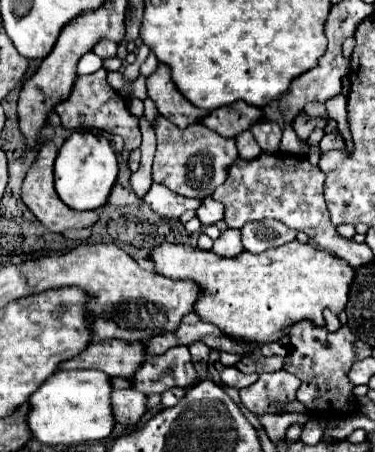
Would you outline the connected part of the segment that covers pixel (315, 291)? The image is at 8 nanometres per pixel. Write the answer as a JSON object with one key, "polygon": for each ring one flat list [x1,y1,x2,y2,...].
{"polygon":[[297,240,283,244,279,248,269,248,267,252,255,256,249,252,241,252,235,258,221,258,215,252,197,250,183,244,161,244,153,248,151,260,159,274,167,278,181,278,181,280,195,280,201,286,201,298,195,304,195,312,201,320,207,320,219,326,223,332,237,340,255,342,255,344,269,344,279,340,287,334,287,328,295,322,309,320,315,326,325,326,323,310,329,308,335,316,339,316,347,304,349,288,355,278,355,270,345,264,345,260,317,248,311,244,301,244]]}

